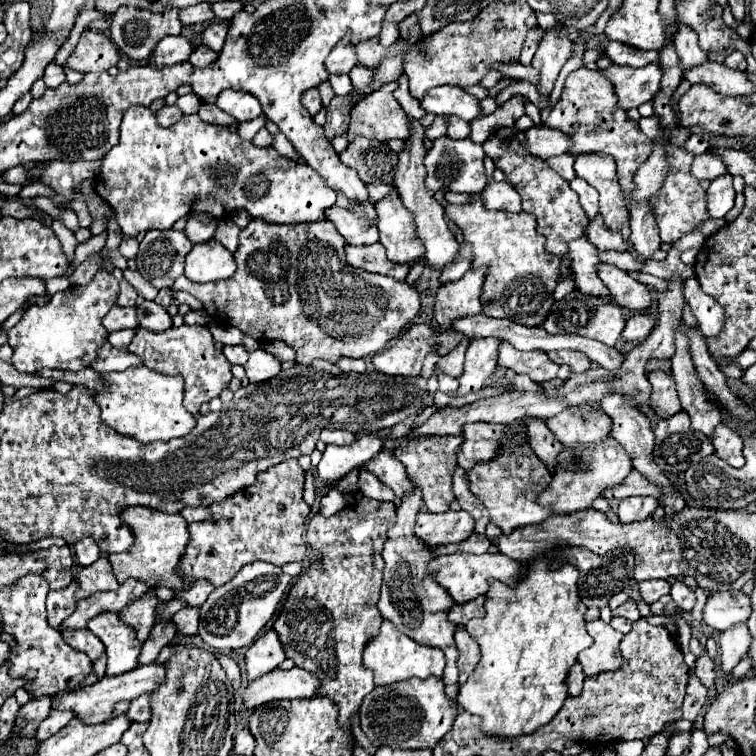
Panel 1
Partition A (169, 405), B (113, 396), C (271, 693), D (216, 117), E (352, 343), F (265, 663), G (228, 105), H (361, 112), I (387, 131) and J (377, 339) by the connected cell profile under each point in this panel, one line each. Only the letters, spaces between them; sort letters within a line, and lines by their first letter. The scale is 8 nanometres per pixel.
A B
C
D
E J
F
G
H I

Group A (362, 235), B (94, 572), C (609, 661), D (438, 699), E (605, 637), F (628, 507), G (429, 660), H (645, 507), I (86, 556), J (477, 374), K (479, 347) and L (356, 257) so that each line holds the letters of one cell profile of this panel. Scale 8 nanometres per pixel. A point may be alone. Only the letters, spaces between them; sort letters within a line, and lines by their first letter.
A
B
C E
D
F H
G
I
J K
L

